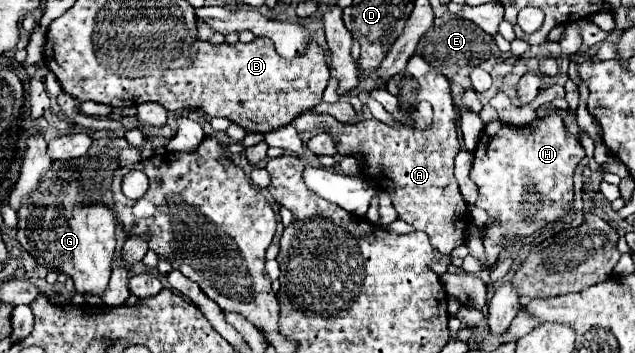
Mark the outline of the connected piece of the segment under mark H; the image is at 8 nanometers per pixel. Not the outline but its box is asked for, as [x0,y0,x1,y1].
[470,111,586,261]

